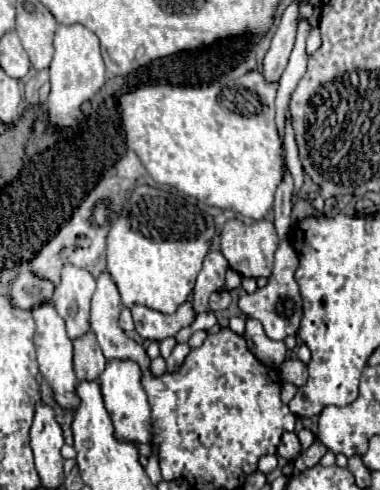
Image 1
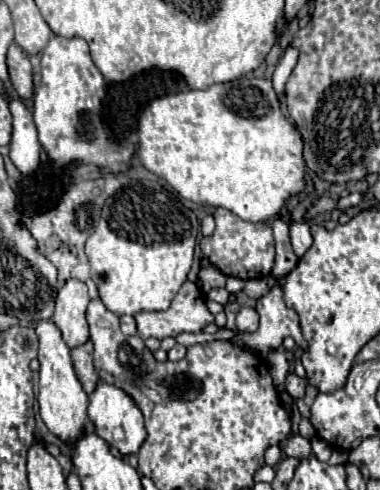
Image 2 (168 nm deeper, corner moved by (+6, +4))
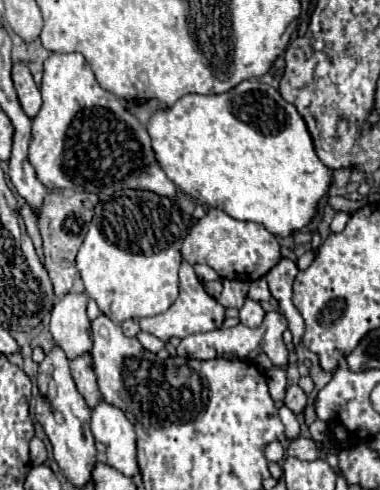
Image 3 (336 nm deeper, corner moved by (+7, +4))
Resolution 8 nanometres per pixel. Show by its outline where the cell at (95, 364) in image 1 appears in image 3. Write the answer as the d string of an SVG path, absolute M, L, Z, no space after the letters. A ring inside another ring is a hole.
M83 354L75 360L71 360L71 376L77 384L79 394L85 398L89 408L95 408L101 402L101 392L97 388L95 372L93 372L93 362L89 354Z

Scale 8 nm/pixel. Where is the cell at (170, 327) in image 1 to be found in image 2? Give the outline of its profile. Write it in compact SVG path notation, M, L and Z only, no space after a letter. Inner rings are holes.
M186 280L176 298L166 312L138 312L136 316L138 336L146 338L166 338L180 332L200 332L206 324L214 322L214 316L204 304L202 290Z

